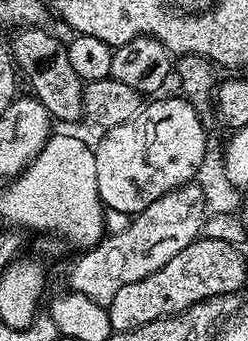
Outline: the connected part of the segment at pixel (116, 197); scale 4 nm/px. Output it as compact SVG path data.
M159 96L157 99L154 99L154 100L159 99L159 101L154 101L151 103L151 105L150 105L150 102L143 104L140 112L138 114L136 114L135 117L133 117L132 119L128 119L128 123L120 123L120 127L112 127L111 129L105 130L105 132L103 132L101 134L102 138L99 139L98 145L95 144L93 146L94 158L96 159L96 187L100 191L100 199L102 200L102 204L103 204L103 206L105 206L105 208L107 210L115 209L116 212L127 213L127 215L133 215L133 214L139 213L140 211L144 211L144 207L148 207L152 203L156 203L156 199L160 199L160 195L168 195L168 191L172 191L173 189L179 189L182 185L189 185L189 184L191 184L191 182L193 182L195 180L195 178L197 178L194 176L197 175L198 168L201 167L202 160L204 160L206 157L206 129L204 126L202 126L203 118L199 115L199 113L197 111L195 111L194 104L192 104L191 101L187 101L185 99L177 99L178 101L169 101L168 98L166 98L166 97L161 98L161 97L162 96Z

